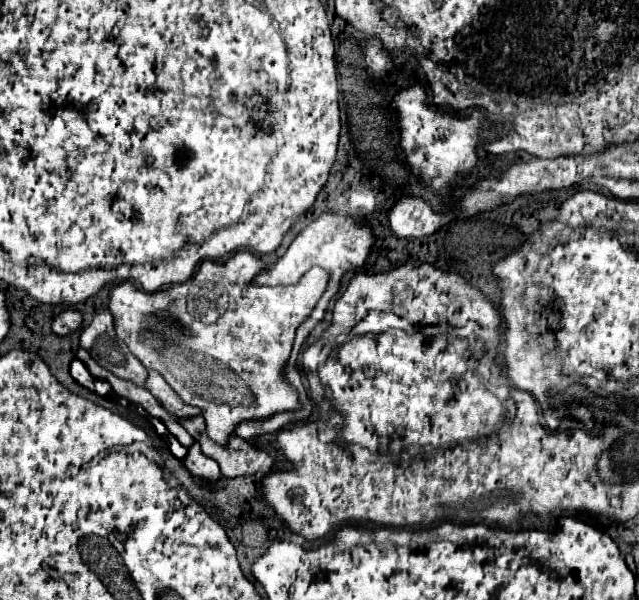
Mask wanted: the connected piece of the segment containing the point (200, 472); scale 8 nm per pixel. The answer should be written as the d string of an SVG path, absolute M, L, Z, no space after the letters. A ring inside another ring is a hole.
M197 441L189 447L185 459L183 459L183 465L191 471L191 475L195 477L203 477L207 481L217 481L221 477L221 471L219 471L219 465L211 459L211 457L205 457L197 445Z

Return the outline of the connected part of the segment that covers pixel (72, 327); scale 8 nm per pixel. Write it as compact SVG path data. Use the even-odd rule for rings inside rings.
M67 309L53 319L53 331L57 335L71 335L83 327L83 315L75 309Z

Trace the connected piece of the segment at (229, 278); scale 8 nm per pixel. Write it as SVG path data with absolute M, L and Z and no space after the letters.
M239 251L227 263L203 261L195 277L183 285L169 285L155 293L145 293L131 281L123 281L109 291L109 311L115 319L117 337L147 369L155 369L161 375L165 373L165 381L185 403L201 409L207 421L207 433L219 445L227 443L239 421L299 409L297 391L281 377L281 367L289 359L297 327L323 295L329 275L321 267L313 267L297 285L249 285L263 269L267 269L267 265L263 265L259 257L249 251Z

